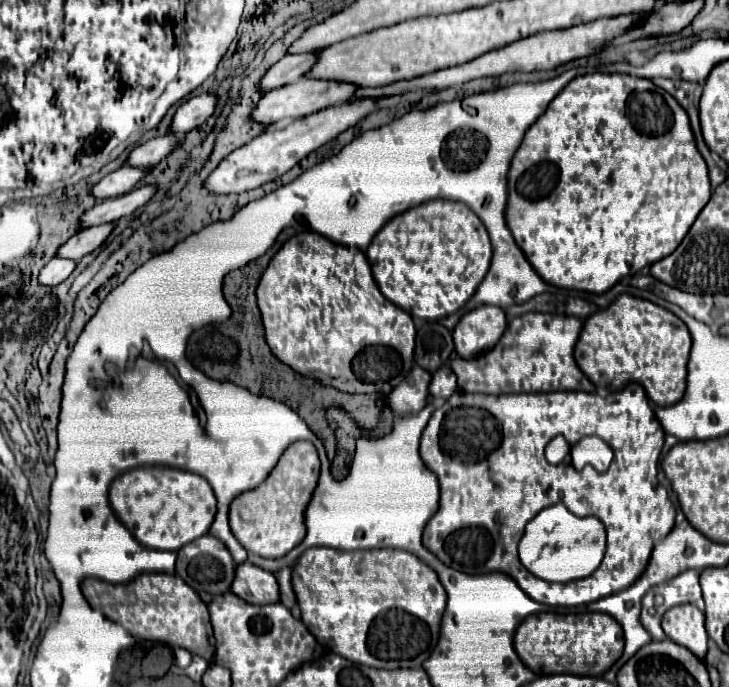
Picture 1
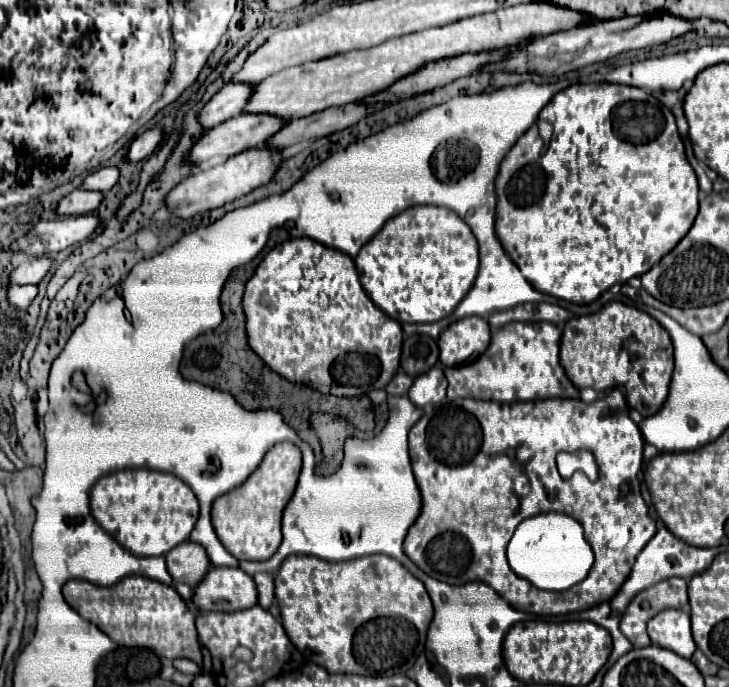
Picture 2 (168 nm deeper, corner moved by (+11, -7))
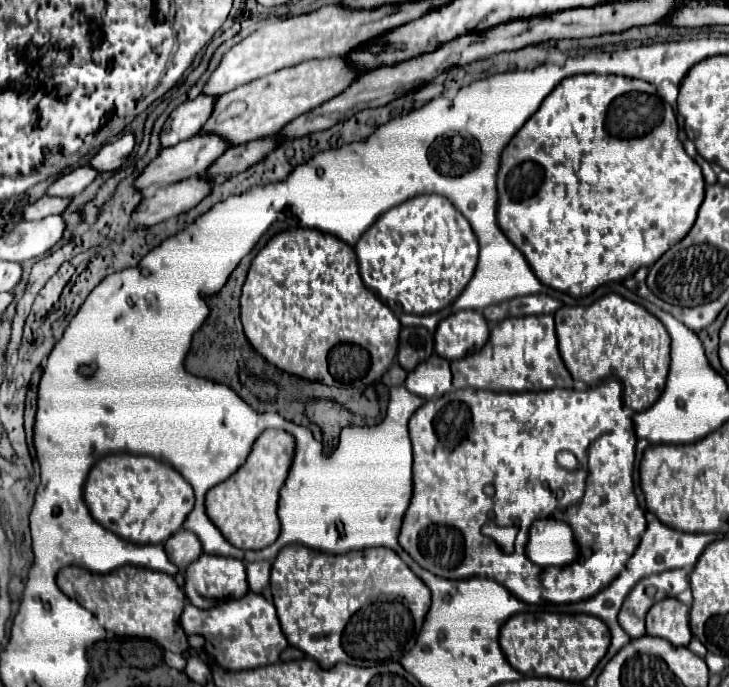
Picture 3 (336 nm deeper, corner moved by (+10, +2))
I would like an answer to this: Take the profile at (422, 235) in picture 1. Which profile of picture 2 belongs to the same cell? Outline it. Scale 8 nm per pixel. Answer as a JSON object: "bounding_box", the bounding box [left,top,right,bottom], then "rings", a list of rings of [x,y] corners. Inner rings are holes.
{"bounding_box":[358,205,478,323],"rings":[[[414,205],[392,217],[358,257],[360,283],[368,297],[400,323],[432,323],[448,317],[470,291],[478,275],[478,241],[450,209]]]}

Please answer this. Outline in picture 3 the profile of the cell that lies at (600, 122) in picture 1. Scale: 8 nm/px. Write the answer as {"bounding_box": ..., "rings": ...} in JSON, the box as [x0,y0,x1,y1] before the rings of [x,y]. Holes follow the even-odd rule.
{"bounding_box":[497,74,705,298],"rings":[[[577,74],[557,84],[557,88],[545,98],[545,104],[541,104],[541,108],[525,122],[525,126],[505,146],[501,156],[501,168],[497,174],[497,190],[499,190],[497,220],[503,234],[515,244],[515,248],[521,250],[521,254],[527,258],[529,266],[533,268],[535,276],[545,286],[567,292],[577,298],[591,294],[595,288],[599,288],[605,282],[627,278],[635,274],[641,266],[653,266],[671,246],[675,246],[695,224],[697,210],[705,198],[705,180],[699,164],[693,158],[689,158],[677,136],[677,120],[673,108],[663,98],[657,96],[651,84],[623,76]]]}

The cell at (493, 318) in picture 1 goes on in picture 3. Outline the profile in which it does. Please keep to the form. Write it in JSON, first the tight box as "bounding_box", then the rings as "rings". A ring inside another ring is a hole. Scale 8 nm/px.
{"bounding_box":[435,312,489,360],"rings":[[[457,312],[439,322],[435,332],[435,352],[445,360],[457,360],[447,356],[469,356],[469,352],[479,352],[489,338],[489,328],[481,312]]]}

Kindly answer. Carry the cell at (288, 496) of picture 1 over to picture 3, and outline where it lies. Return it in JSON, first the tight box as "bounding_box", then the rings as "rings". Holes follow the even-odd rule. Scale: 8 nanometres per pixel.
{"bounding_box":[205,430,295,550],"rings":[[[265,430],[253,444],[243,466],[225,482],[213,486],[205,496],[209,520],[221,534],[241,550],[259,550],[273,544],[279,536],[277,500],[293,460],[295,440],[285,430]]]}

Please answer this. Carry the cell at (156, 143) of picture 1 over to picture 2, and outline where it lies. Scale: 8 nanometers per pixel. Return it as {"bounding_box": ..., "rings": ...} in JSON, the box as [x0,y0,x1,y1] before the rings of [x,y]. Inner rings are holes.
{"bounding_box":[82,167,120,191],"rings":[[[102,167],[94,173],[90,173],[86,179],[84,179],[84,185],[82,189],[92,189],[92,191],[110,191],[116,181],[120,177],[120,169],[118,167]]]}

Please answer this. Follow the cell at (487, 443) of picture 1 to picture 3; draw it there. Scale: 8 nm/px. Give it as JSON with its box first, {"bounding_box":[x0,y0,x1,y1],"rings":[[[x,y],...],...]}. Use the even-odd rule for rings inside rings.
{"bounding_box":[399,380,647,604],"rings":[[[617,380],[587,390],[551,388],[519,394],[473,388],[453,390],[437,400],[427,400],[411,416],[409,436],[413,444],[415,486],[399,532],[399,544],[421,568],[435,576],[463,580],[487,574],[497,576],[499,584],[527,604],[579,602],[595,596],[619,576],[647,528],[645,514],[633,492],[637,436],[631,410],[625,410]],[[563,450],[577,456],[582,466],[579,470],[569,472],[557,464],[555,456]],[[543,518],[557,518],[573,528],[581,548],[573,568],[537,568],[537,564],[525,560],[529,528],[535,520]],[[485,522],[519,528],[517,550],[511,556],[505,556],[491,538],[481,534]]]}

